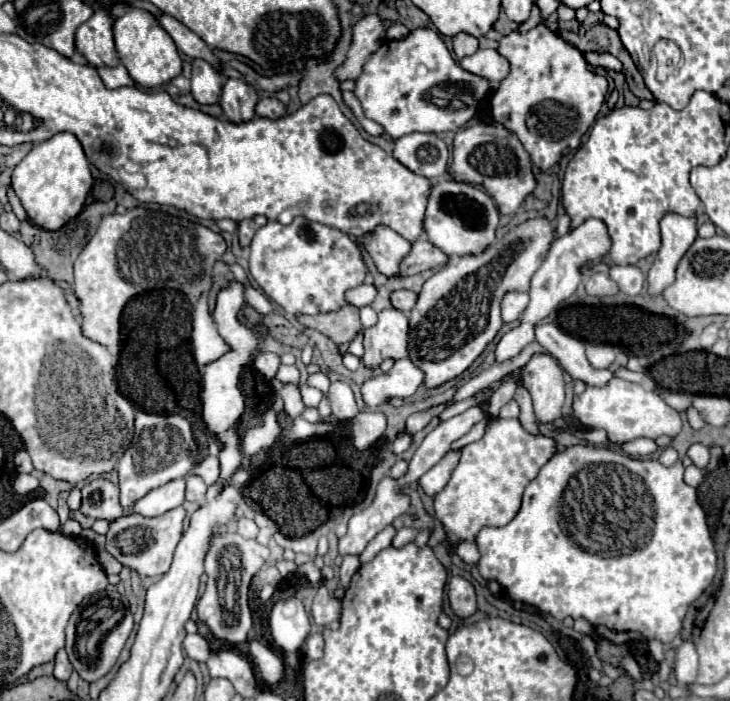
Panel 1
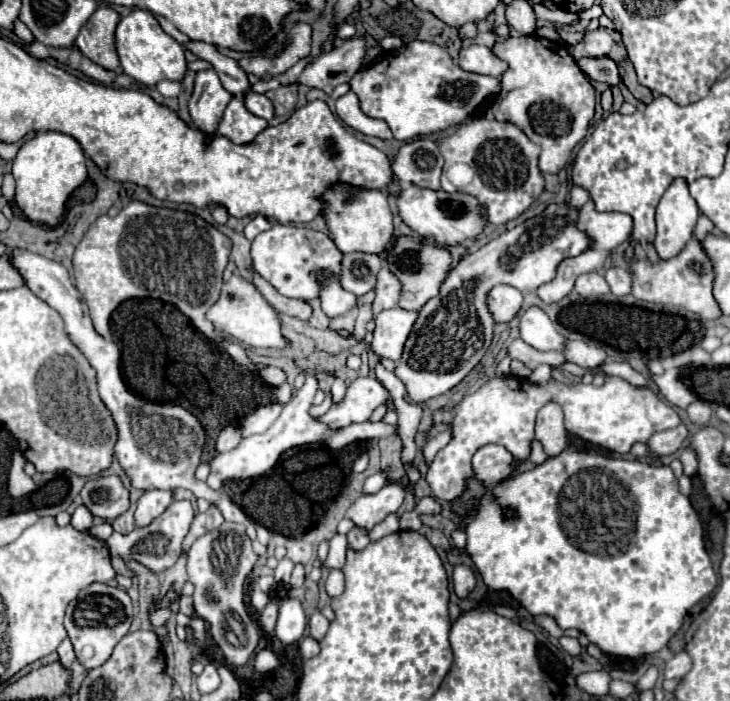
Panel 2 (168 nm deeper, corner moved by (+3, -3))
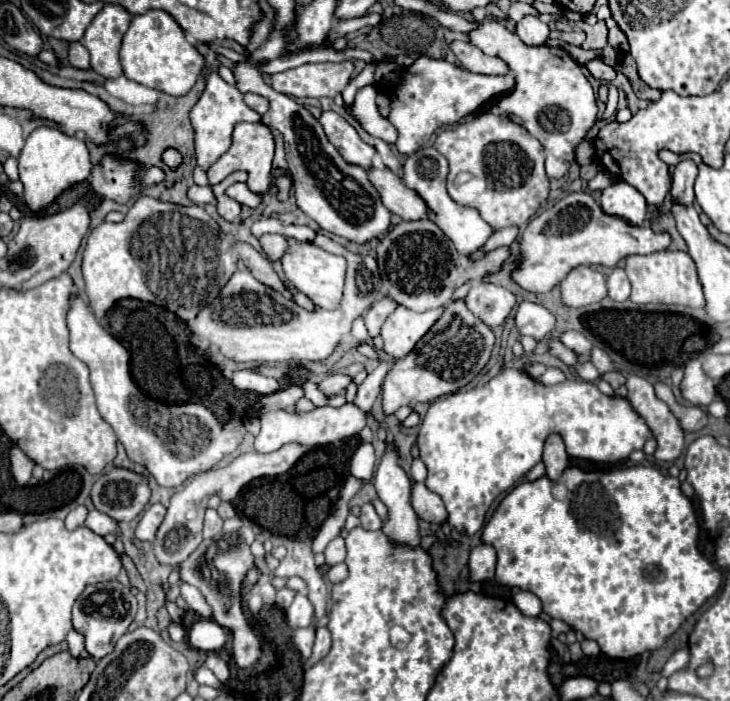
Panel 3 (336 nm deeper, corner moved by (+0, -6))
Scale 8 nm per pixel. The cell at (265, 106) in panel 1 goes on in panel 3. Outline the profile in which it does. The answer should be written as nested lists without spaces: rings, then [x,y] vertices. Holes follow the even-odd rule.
[[[245,93],[245,103],[247,103],[253,111],[257,111],[257,113],[261,113],[261,115],[269,109],[269,101],[267,101],[265,97],[261,97],[261,95],[255,95],[255,93]]]

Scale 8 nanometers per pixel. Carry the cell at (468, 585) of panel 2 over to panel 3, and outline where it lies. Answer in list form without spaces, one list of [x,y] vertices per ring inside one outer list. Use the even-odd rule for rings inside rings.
[[[477,545],[469,555],[469,571],[473,581],[489,581],[495,577],[497,553],[491,545]]]

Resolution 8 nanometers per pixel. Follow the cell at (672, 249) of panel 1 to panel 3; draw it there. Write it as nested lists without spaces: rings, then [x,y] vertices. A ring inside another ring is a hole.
[[[691,159],[677,163],[673,171],[673,189],[671,189],[671,195],[675,201],[681,201],[681,203],[695,201],[695,195],[693,195],[695,177],[697,177],[697,165]]]

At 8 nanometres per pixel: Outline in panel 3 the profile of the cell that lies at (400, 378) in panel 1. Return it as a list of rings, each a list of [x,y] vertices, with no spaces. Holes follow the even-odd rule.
[[[347,403],[339,409],[335,407],[319,407],[311,413],[289,413],[289,411],[275,411],[271,415],[265,415],[261,419],[261,431],[255,437],[253,449],[257,453],[273,453],[277,449],[281,449],[287,443],[299,443],[305,447],[317,447],[317,445],[329,445],[347,437],[357,435],[363,427],[367,425],[367,415],[355,407],[353,403]]]

